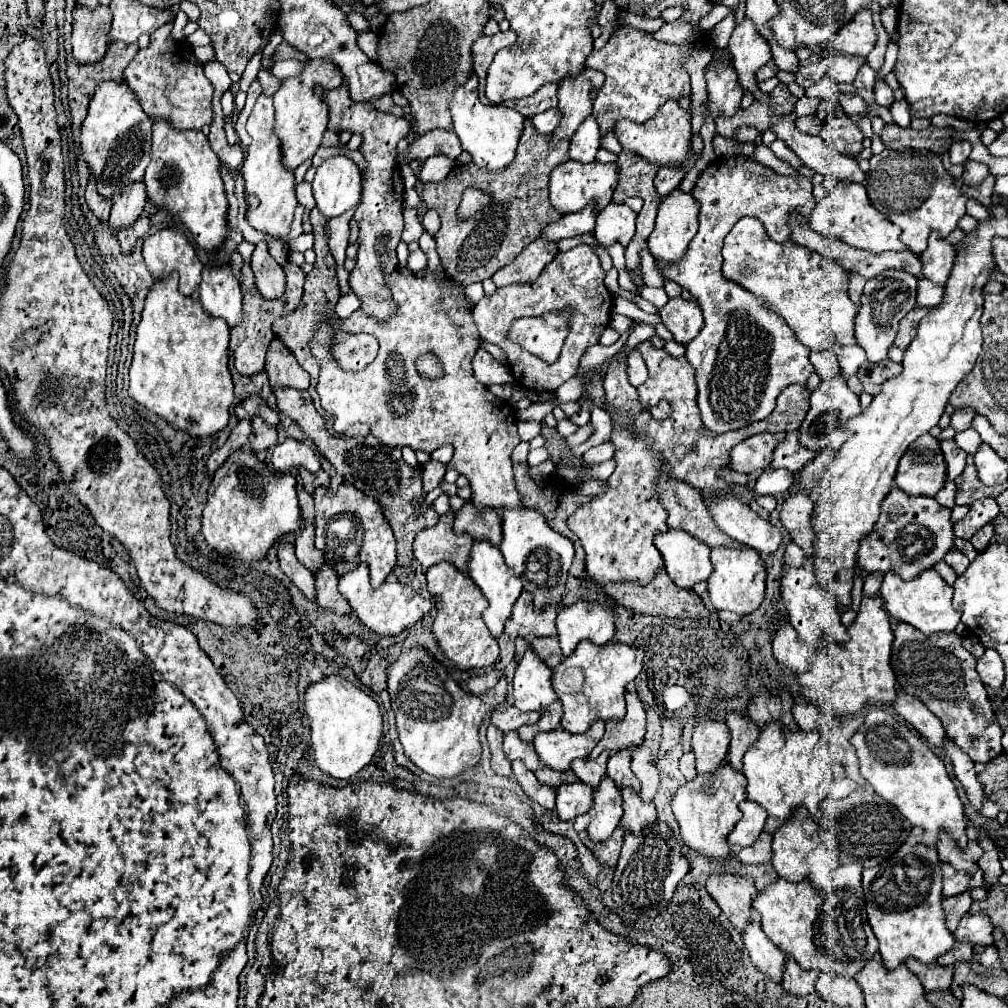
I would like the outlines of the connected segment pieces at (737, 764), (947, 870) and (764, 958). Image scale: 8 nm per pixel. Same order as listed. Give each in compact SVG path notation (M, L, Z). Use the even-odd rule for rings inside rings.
M730 713L726 719L726 725L730 729L730 751L728 751L728 763L736 769L742 771L742 757L748 747L758 739L760 729L756 723L750 723L748 717L742 717L738 713Z
M940 863L940 869L944 873L944 879L942 879L942 895L944 897L952 897L952 895L962 893L962 891L968 889L968 883L970 883L968 873L956 873L946 863Z
M750 923L746 931L742 933L744 945L750 953L750 959L758 971L762 971L764 977L768 977L774 983L782 983L782 971L786 963L786 955L764 935L760 925Z

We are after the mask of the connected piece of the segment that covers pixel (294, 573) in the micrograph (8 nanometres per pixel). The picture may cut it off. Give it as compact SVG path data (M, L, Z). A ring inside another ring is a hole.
M278 545L278 559L280 559L280 569L282 573L302 591L302 595L310 601L316 599L314 593L314 575L296 559L294 555L294 545Z

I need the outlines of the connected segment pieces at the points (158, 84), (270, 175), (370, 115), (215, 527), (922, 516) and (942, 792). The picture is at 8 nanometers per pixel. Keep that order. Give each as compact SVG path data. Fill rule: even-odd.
M172 21L150 35L150 45L140 49L126 67L124 81L150 119L164 119L178 131L200 131L204 125L212 125L214 85L206 79L192 47L188 43L174 43L170 35Z
M260 95L250 117L246 123L246 131L252 137L252 143L246 149L246 157L242 163L242 175L244 175L244 193L252 195L260 201L256 209L246 209L246 223L252 225L256 231L262 231L268 241L280 241L288 243L288 231L290 223L294 219L294 209L298 205L296 193L294 193L294 173L286 171L282 167L282 157L280 157L280 147L278 139L274 139L272 133L274 125L274 107L272 99L266 95Z
M342 83L342 87L334 91L326 91L322 97L330 111L328 130L341 133L346 129L350 133L362 135L360 153L366 159L366 169L362 171L362 203L354 213L360 235L358 235L356 267L350 271L350 287L352 293L360 297L360 311L374 317L378 323L384 323L386 319L390 319L390 315L398 311L398 305L386 287L386 273L390 275L398 269L396 247L400 243L400 235L404 229L404 219L402 219L404 185L402 185L400 169L394 163L394 151L398 141L410 133L410 121L404 117L380 113L374 109L374 105L354 103L348 95L346 83Z
M248 447L234 451L212 479L202 535L220 555L240 555L246 561L262 561L278 537L302 529L302 515L292 475L274 475Z
M894 487L882 501L880 519L874 531L860 541L858 567L866 573L894 571L902 579L916 579L926 569L932 569L954 545L954 523L950 521L952 511L942 507L932 497L910 497Z
M870 705L864 725L856 731L850 743L856 747L860 773L874 787L874 791L888 803L896 805L900 815L904 815L914 827L924 829L922 845L936 847L940 833L946 833L960 849L966 849L968 819L964 815L964 805L946 773L942 759L916 731L884 709Z

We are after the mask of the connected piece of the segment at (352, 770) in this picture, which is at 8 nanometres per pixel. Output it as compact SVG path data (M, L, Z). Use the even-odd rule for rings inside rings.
M328 675L306 689L304 713L310 725L314 763L320 771L334 779L348 779L372 761L382 737L382 713L362 689L338 675Z

